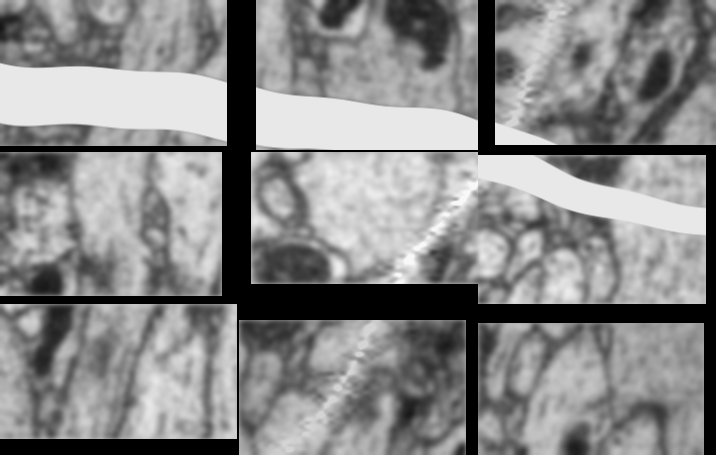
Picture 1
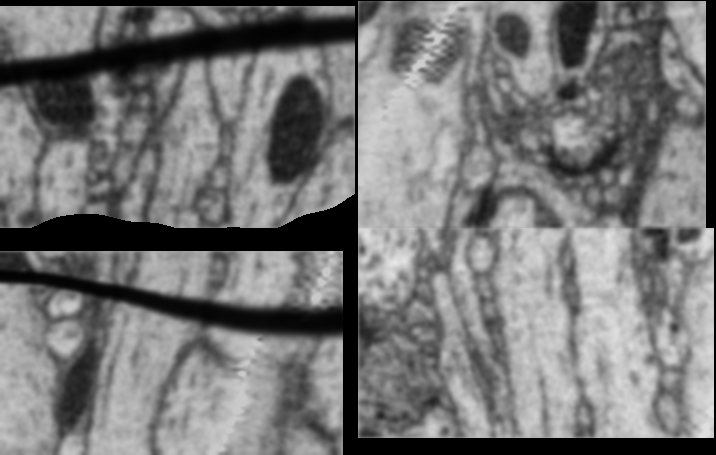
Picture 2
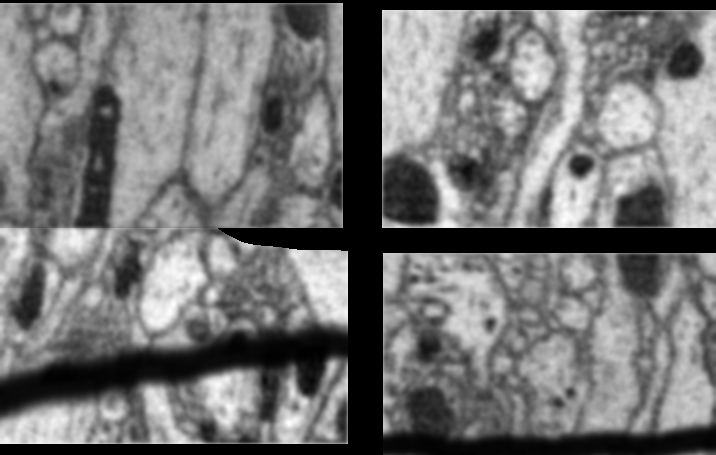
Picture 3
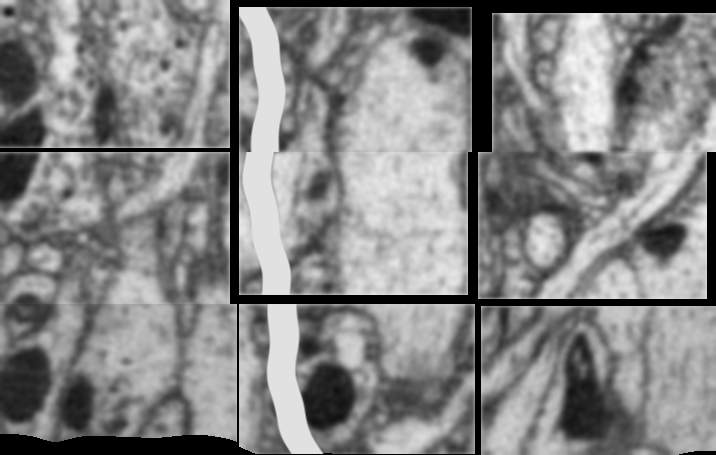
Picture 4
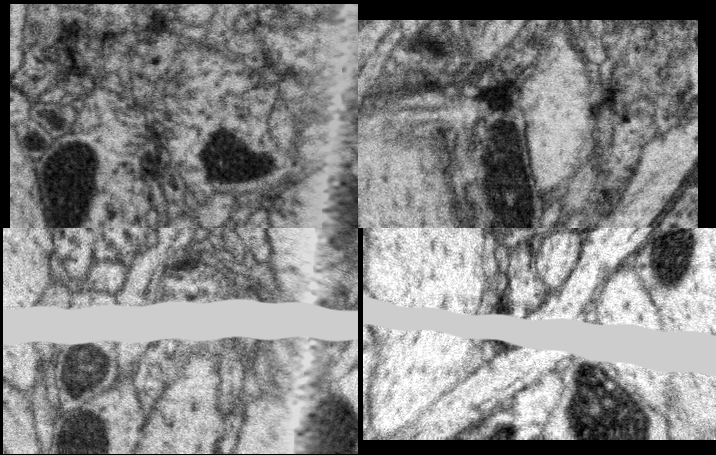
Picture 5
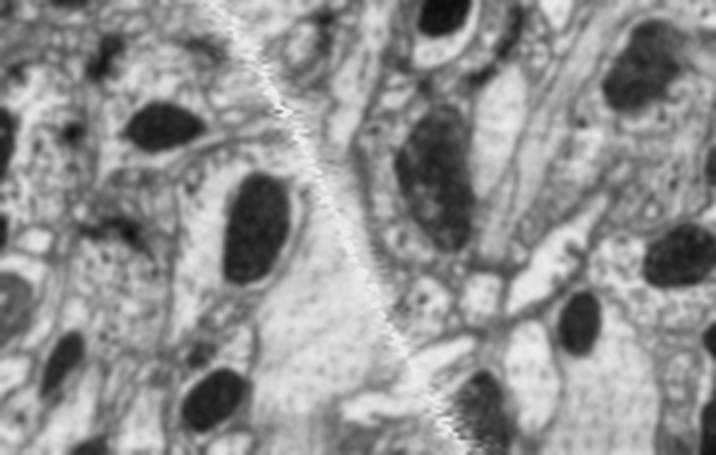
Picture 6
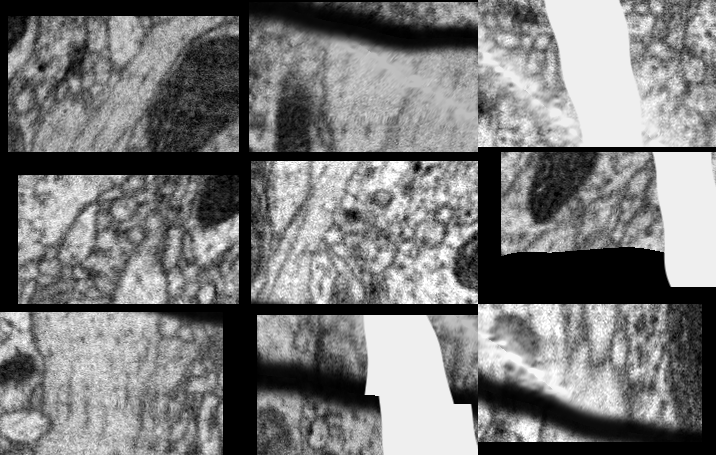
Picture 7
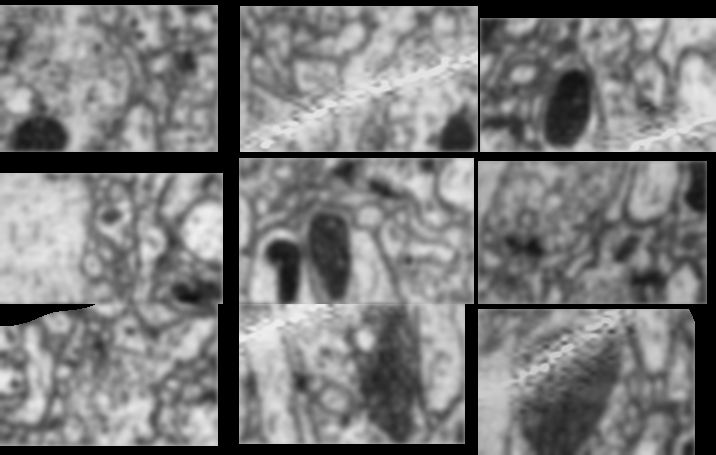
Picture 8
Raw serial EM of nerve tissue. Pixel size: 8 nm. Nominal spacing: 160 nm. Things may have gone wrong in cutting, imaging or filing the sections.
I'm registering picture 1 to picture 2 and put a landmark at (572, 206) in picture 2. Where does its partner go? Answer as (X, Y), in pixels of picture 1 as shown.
(539, 252)

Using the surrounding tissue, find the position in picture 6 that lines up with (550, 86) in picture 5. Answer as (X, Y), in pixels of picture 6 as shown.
(495, 88)

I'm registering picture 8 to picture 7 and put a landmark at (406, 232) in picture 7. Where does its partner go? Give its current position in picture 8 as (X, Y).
(552, 240)

